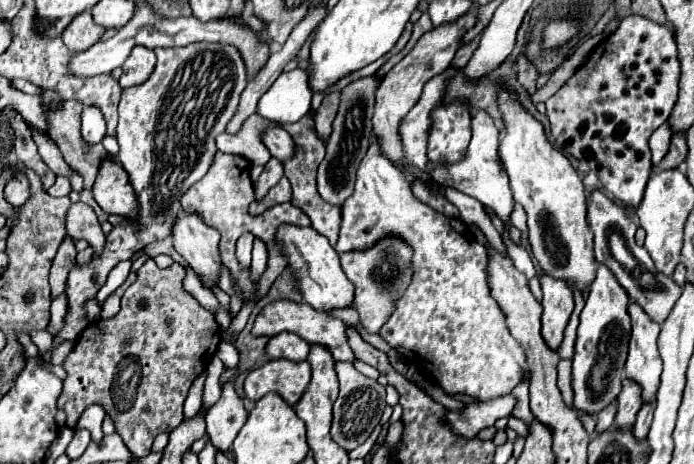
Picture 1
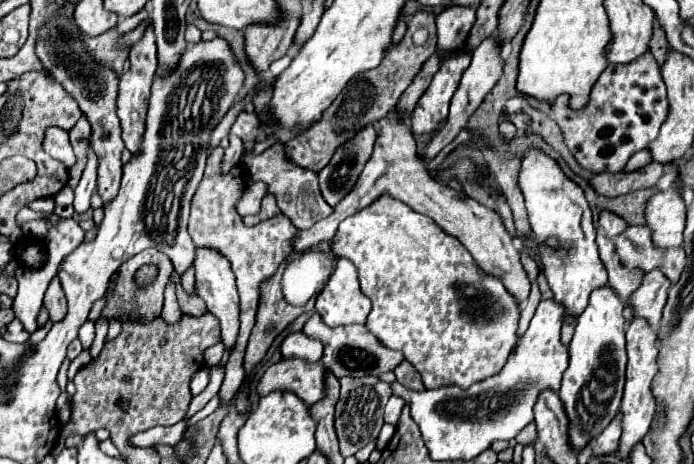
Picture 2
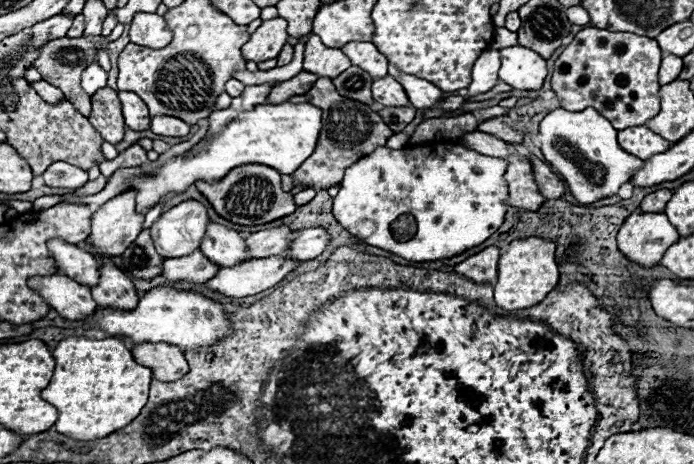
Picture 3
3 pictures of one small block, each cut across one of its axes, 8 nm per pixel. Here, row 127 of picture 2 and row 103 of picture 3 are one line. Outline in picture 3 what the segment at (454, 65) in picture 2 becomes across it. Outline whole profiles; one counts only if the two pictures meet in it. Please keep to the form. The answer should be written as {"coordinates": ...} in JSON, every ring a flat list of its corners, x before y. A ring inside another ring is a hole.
{"coordinates":[[390,66,388,74,394,76,404,86,404,90,408,94,408,100,416,110,432,108,442,100,442,90,432,86,432,82,428,82,428,80,422,80,422,78,410,76,410,74,402,74,394,66]]}

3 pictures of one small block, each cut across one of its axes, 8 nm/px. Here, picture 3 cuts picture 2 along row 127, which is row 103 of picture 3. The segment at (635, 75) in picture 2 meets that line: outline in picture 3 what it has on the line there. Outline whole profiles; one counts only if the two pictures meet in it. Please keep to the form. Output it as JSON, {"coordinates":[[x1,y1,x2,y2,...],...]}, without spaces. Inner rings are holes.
{"coordinates":[[586,26,554,62,552,90,564,110,584,110,592,106,604,114,616,130,640,126,640,122,646,124,660,112,660,62,662,50,654,38]]}

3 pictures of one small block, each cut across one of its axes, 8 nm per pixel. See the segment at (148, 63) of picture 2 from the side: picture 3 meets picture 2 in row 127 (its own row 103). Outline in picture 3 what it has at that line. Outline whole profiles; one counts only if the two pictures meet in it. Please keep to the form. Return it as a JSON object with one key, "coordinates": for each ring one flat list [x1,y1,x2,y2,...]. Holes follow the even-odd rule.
{"coordinates":[[118,92,120,102,122,102,122,114,124,114,124,122,130,130,148,130,150,128,150,114,148,108,144,106,144,102,132,94,132,92]]}

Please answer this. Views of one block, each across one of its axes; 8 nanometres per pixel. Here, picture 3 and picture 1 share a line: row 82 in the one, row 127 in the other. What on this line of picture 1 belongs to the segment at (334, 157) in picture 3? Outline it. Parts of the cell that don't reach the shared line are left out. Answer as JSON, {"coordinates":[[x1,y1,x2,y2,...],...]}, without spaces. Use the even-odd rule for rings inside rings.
{"coordinates":[[334,90,328,96,324,96,322,106,316,112,316,118,314,118,314,122,316,122,316,134,318,134,318,138,322,142,326,142,328,136,330,136,330,132,332,132,332,122,336,118,338,106,340,106,340,94,342,94,342,90]]}

